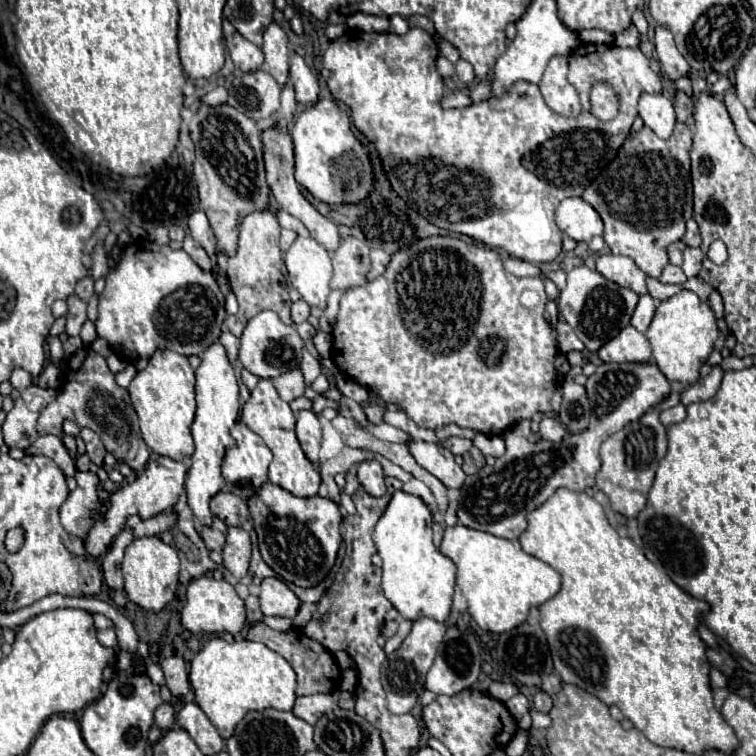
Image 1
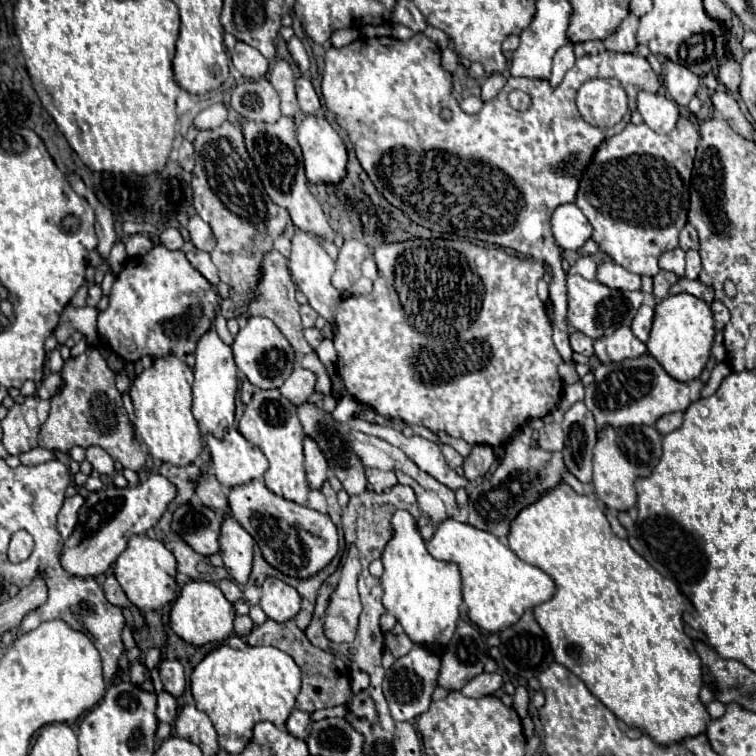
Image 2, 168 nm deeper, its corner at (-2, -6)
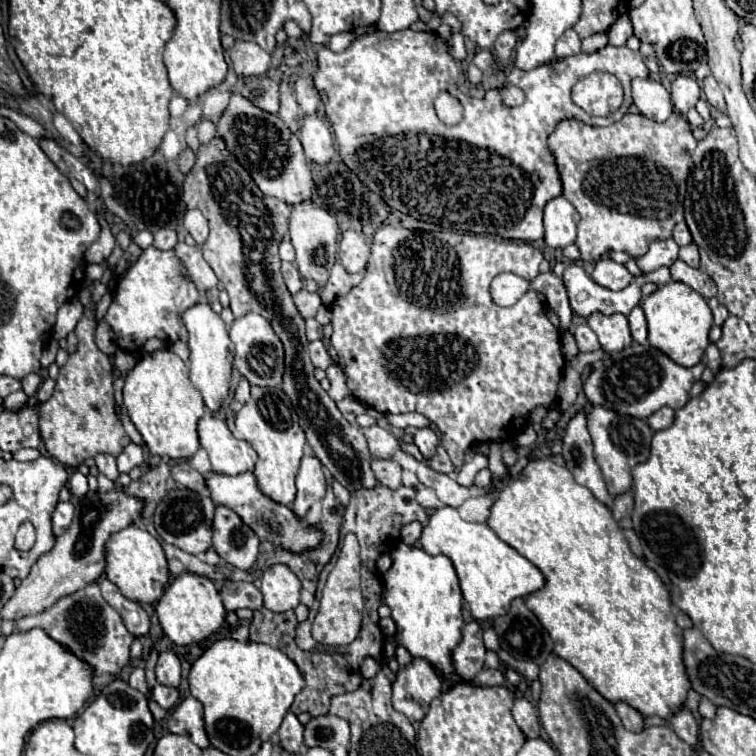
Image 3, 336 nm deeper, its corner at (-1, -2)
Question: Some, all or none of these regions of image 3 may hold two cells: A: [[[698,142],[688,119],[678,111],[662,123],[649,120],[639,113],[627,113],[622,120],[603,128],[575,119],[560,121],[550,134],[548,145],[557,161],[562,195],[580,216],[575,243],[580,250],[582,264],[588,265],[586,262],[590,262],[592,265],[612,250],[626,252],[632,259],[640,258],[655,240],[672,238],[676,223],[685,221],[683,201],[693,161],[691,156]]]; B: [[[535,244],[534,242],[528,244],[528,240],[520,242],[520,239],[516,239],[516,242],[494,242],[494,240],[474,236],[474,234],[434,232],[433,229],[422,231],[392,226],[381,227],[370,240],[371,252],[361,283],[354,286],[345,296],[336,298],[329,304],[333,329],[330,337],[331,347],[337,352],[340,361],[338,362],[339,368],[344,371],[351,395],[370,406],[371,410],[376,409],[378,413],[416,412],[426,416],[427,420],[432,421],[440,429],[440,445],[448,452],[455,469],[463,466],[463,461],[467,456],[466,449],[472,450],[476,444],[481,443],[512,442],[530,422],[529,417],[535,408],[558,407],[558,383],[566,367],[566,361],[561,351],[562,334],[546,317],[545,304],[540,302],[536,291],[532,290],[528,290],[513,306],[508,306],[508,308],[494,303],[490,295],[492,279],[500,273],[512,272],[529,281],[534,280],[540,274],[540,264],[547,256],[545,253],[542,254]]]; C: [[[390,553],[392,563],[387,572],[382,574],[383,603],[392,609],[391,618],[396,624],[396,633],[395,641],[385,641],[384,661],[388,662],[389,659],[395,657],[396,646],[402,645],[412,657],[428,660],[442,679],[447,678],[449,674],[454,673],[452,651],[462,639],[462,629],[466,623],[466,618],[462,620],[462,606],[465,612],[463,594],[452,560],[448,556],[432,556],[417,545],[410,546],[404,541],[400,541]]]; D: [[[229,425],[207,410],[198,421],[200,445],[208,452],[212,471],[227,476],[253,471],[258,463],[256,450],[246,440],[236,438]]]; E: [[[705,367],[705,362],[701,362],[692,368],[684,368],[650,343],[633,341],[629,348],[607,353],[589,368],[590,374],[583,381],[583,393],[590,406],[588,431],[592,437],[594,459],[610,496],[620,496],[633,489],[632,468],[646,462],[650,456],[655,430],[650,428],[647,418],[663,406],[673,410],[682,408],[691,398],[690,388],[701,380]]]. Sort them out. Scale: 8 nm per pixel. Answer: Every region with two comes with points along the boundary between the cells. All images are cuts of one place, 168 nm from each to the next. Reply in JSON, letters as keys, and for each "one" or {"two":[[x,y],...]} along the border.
{"A":"one","B":"one","C":"one","D":"one","E":{"two":[[590,407],[598,405],[618,413],[646,420]]}}

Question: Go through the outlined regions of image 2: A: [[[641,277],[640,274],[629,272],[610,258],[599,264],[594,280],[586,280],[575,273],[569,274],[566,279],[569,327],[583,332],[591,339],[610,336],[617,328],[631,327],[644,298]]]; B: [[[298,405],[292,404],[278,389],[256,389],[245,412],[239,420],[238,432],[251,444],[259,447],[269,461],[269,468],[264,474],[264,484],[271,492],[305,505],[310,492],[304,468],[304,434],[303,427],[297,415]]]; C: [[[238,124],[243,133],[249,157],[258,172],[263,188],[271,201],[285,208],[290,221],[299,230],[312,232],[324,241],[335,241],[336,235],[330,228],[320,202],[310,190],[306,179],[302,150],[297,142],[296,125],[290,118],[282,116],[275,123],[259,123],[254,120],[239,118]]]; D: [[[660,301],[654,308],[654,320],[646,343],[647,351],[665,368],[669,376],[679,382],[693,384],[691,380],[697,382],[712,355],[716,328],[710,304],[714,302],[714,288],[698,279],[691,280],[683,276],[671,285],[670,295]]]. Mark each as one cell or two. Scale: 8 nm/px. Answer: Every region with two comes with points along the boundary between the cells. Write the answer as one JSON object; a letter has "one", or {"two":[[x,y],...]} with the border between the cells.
{"A":{"two":[[596,278],[608,287],[615,289],[640,290]]},"B":"one","C":"one","D":{"two":[[670,295],[685,291],[703,299],[709,305]]}}

